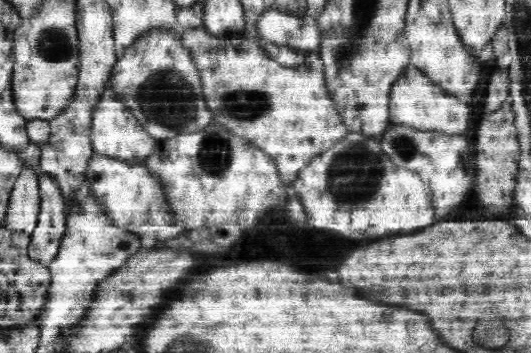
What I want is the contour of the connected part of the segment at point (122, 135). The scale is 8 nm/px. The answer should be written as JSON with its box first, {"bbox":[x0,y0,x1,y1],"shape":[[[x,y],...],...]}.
{"bbox":[92,89,157,163],"shape":[[[109,89],[101,95],[101,100],[93,111],[92,139],[94,152],[107,154],[128,163],[143,163],[143,160],[153,152],[157,140],[141,126],[137,117],[133,116],[121,101],[117,101],[117,97],[113,97]]]}

